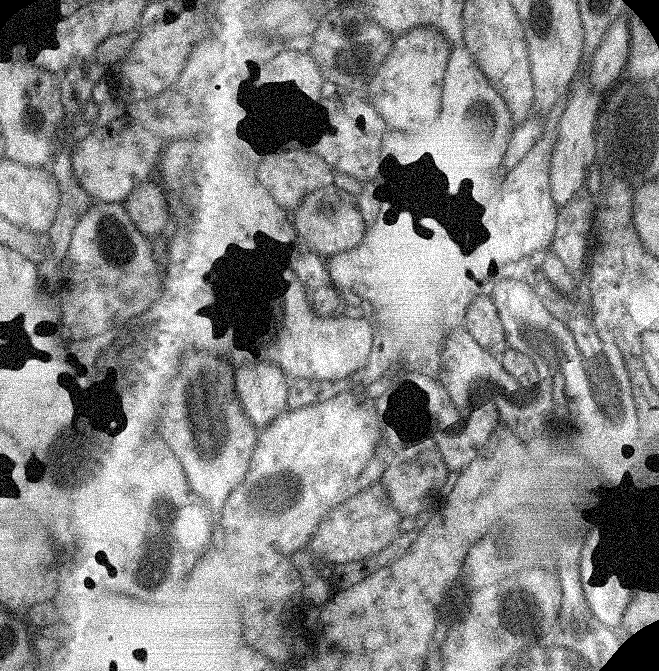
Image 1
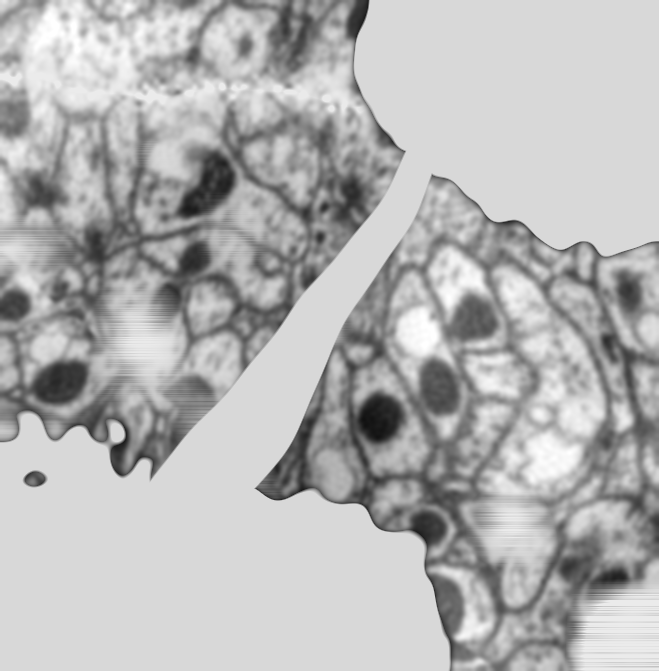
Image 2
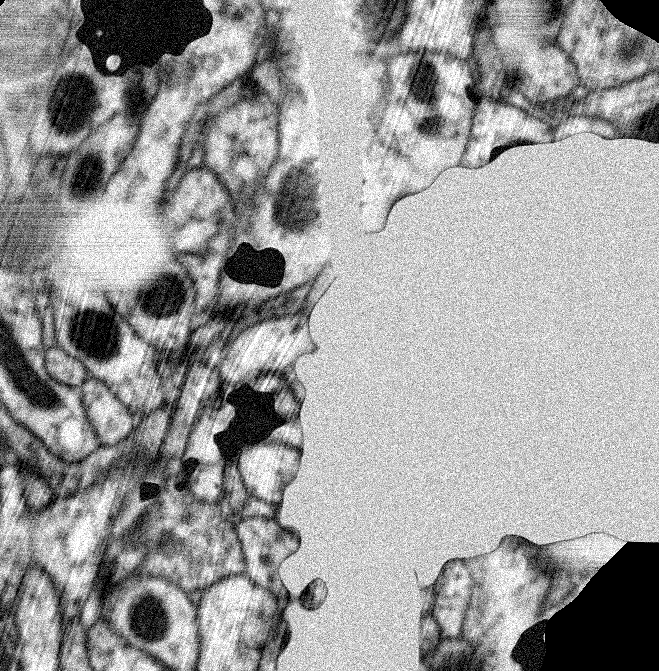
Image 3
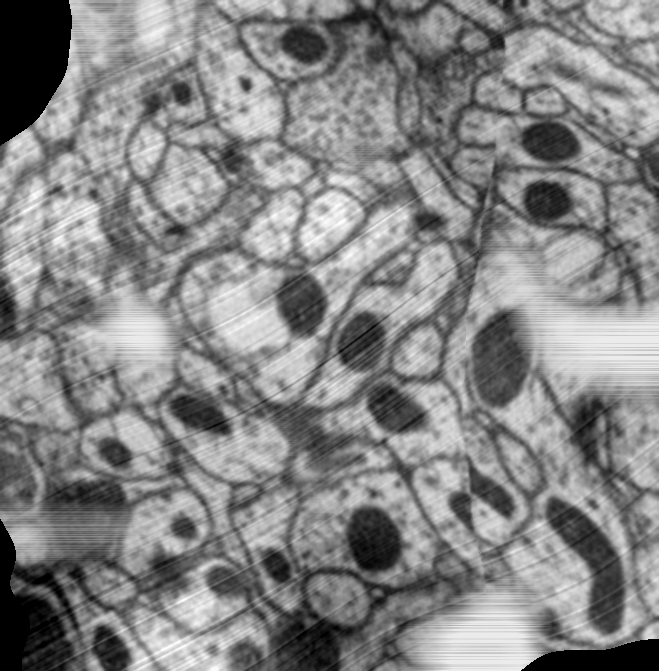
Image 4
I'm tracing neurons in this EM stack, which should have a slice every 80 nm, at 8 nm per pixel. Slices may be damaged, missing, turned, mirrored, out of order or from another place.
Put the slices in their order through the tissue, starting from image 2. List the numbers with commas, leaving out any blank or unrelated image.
2, 4, 3, 1

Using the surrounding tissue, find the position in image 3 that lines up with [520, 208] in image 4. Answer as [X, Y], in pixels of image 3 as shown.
[183, 312]

